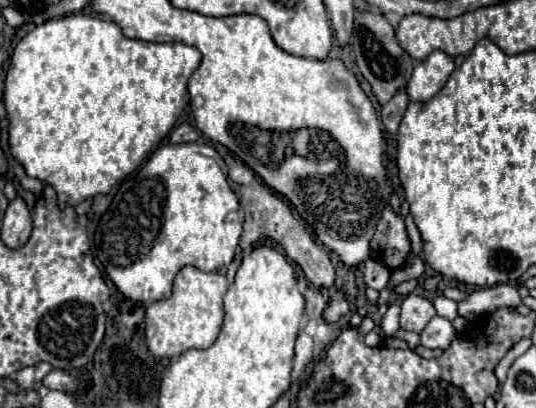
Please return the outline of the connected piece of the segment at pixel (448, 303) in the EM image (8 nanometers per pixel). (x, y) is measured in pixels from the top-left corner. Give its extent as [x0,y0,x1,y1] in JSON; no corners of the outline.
[433,296,459,322]

